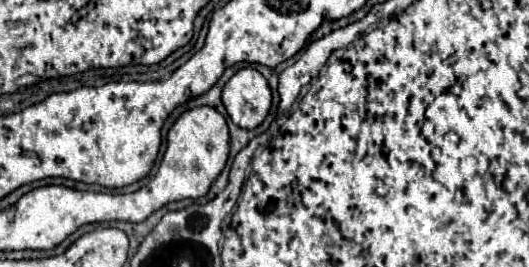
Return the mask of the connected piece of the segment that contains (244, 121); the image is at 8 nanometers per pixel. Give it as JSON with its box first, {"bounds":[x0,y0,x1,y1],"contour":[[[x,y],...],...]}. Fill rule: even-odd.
{"bounds":[223,68,271,128],"contour":[[[253,68],[239,70],[223,88],[223,106],[237,126],[257,128],[271,108],[267,80]]]}

